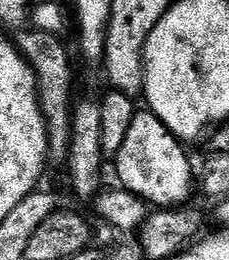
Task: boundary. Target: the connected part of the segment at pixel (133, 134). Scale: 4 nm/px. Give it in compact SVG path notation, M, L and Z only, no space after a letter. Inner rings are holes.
M151 111L137 112L130 131L126 131L126 143L114 159L119 184L135 197L141 197L152 207L180 207L194 189L192 165L184 154L185 146L156 118Z

